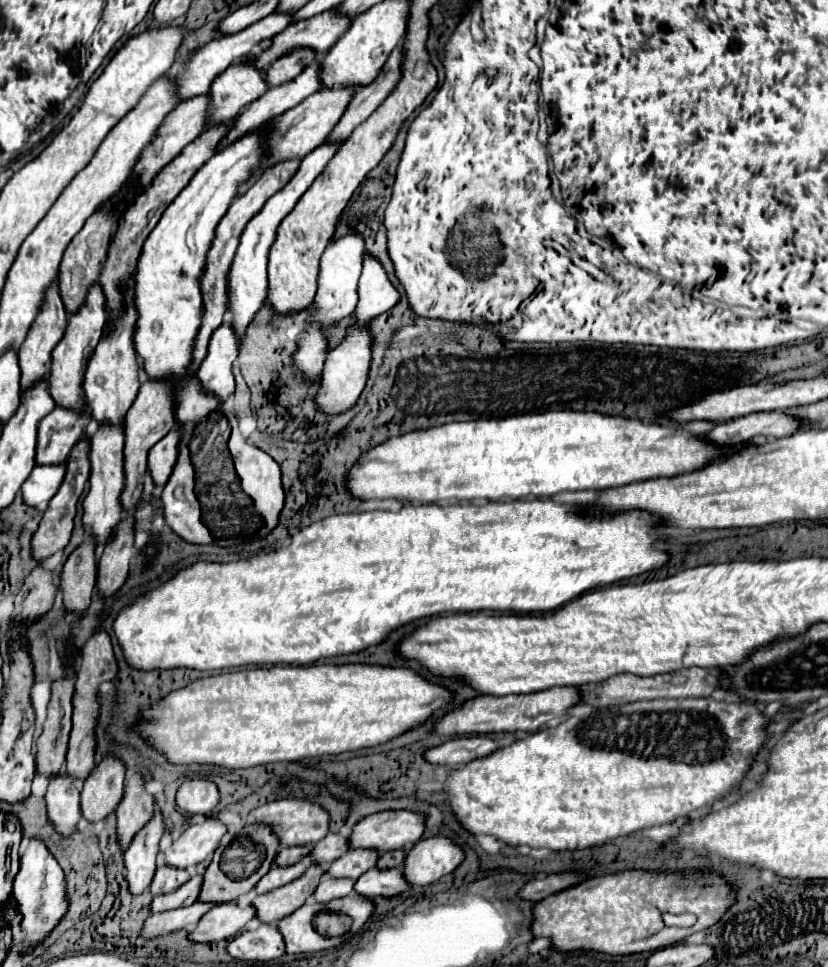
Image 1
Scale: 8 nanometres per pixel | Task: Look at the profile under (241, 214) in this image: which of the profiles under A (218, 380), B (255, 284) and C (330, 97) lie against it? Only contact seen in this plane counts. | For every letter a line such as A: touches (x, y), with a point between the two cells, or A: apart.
A: touches (208, 345)
B: touches (244, 230)
C: touches (281, 161)

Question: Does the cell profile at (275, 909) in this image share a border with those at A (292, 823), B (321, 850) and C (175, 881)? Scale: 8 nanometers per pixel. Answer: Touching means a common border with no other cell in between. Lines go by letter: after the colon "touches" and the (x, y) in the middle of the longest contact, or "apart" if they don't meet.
A: apart
B: touches (318, 863)
C: apart

